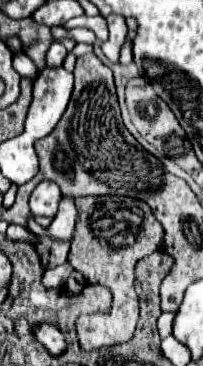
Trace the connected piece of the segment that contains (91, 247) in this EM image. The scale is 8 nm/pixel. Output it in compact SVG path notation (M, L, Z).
M80 196L76 198L78 222L70 248L68 262L78 270L86 282L104 284L110 288L114 302L110 312L81 315L76 320L76 332L84 350L98 350L102 346L116 346L128 342L134 334L139 318L135 293L136 262L162 246L162 226L154 218L150 206L142 200L124 196Z

